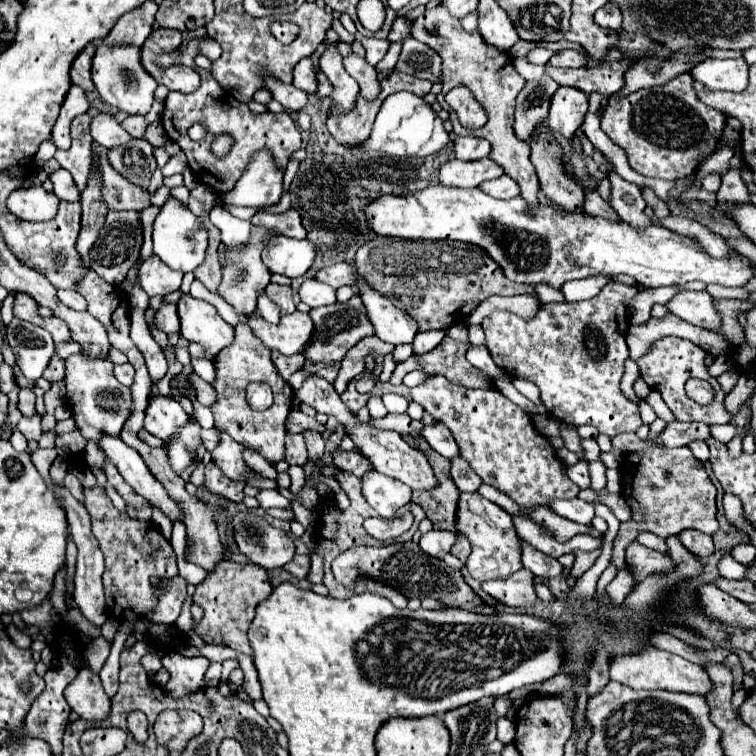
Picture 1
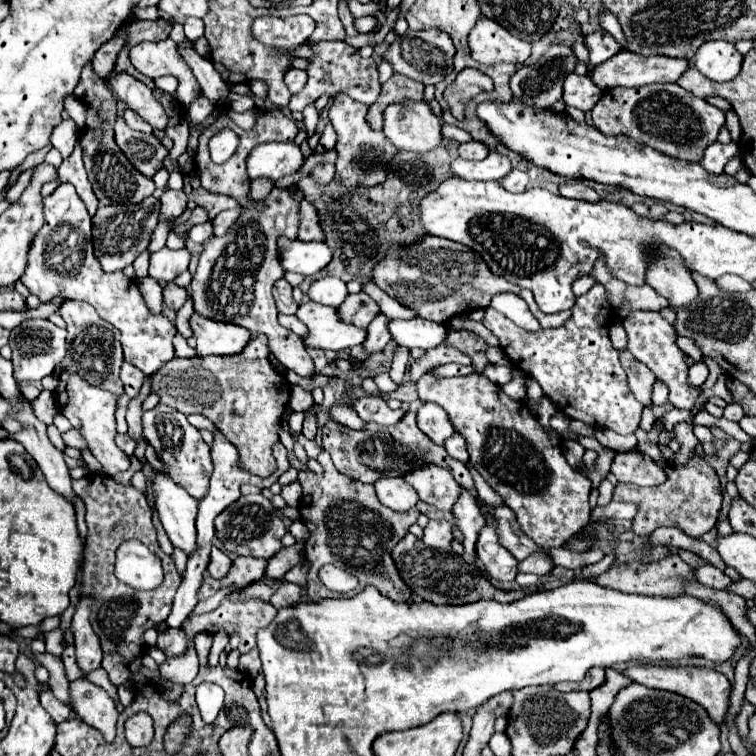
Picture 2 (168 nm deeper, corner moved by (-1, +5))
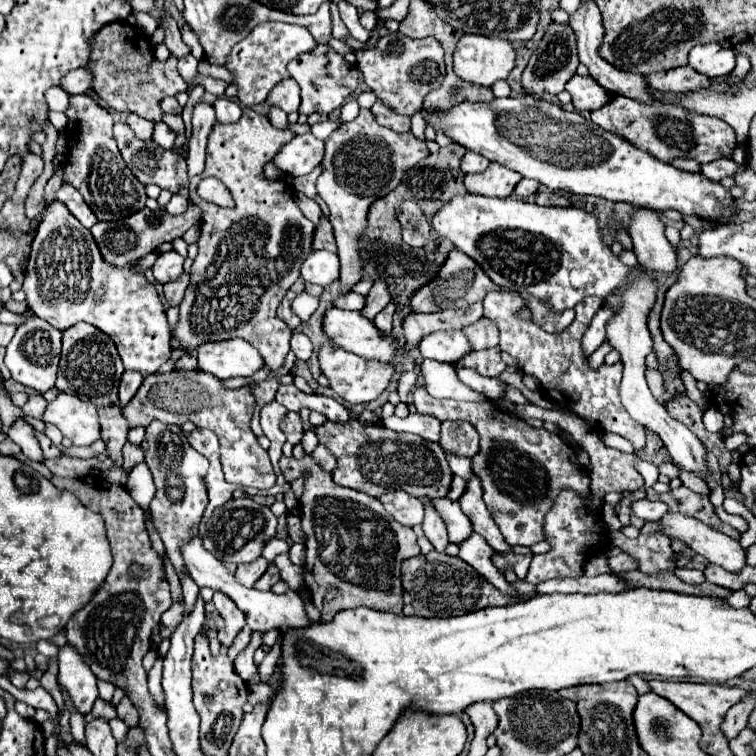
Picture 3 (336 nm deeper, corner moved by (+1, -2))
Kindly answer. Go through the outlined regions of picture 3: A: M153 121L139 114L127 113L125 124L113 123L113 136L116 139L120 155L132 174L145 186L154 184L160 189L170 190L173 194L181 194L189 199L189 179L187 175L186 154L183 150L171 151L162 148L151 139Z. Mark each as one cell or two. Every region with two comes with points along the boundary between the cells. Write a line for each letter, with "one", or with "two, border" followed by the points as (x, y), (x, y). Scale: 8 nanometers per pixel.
A: two, border (125, 124), (139, 139), (150, 139)

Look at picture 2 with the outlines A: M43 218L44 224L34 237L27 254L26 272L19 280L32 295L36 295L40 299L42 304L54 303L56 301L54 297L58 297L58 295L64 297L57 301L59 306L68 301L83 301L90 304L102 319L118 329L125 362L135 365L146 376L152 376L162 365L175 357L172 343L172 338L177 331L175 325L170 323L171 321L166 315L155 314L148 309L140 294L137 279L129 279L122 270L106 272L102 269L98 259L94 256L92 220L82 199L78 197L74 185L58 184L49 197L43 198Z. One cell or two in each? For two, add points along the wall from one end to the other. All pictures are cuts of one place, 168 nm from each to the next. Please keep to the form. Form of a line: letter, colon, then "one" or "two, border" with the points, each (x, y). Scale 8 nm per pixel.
A: one

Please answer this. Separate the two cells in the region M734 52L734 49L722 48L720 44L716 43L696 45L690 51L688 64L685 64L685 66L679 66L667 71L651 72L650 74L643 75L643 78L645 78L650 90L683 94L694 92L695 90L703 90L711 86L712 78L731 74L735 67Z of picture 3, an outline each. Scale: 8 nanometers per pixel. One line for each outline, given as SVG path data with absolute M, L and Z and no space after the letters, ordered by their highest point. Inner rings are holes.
M716 43L696 45L689 53L688 65L707 78L727 76L735 67L734 52Z
M690 65L643 75L650 90L687 94L711 86L711 78L699 74Z

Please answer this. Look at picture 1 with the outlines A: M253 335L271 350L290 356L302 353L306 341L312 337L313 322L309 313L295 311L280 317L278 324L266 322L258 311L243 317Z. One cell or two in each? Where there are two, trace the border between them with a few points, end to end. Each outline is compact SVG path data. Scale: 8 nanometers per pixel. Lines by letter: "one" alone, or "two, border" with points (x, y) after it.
A: one

